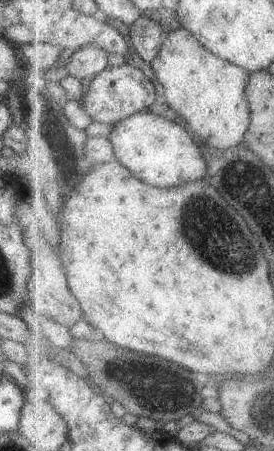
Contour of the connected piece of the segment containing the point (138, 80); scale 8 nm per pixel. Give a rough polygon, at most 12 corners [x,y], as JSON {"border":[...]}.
{"border":[[129,60],[90,81],[94,121],[154,110],[154,80]]}

